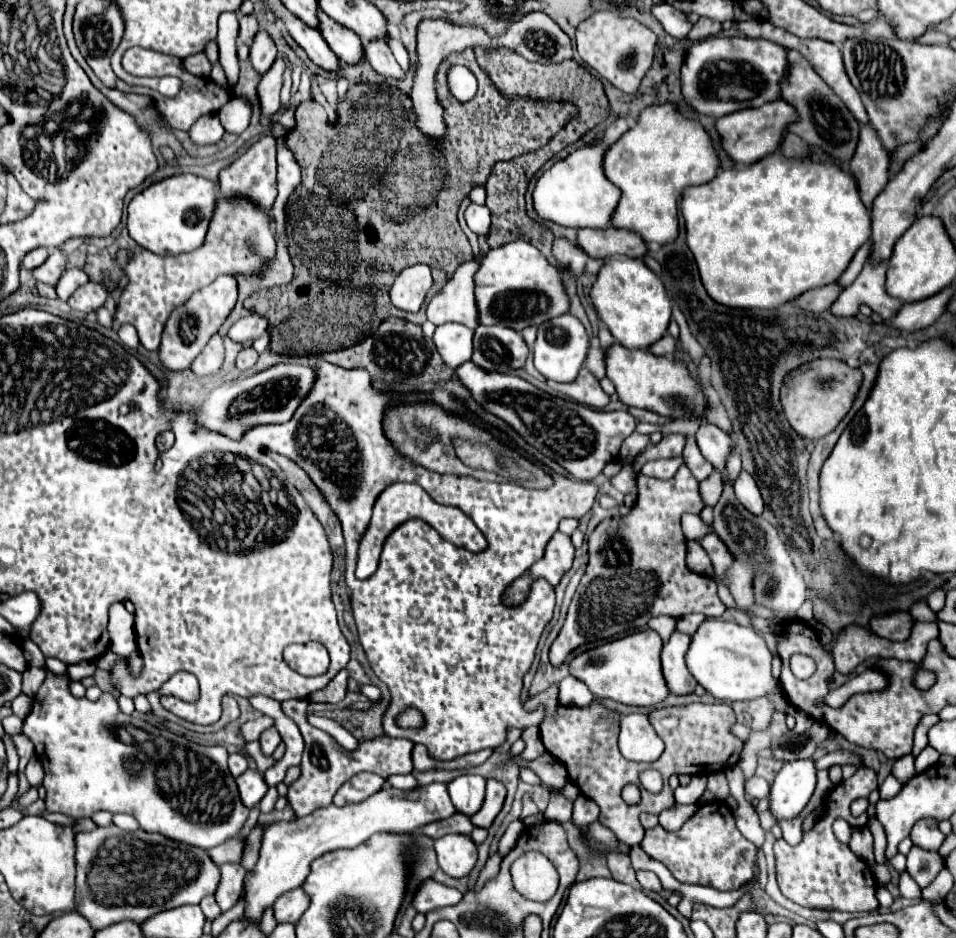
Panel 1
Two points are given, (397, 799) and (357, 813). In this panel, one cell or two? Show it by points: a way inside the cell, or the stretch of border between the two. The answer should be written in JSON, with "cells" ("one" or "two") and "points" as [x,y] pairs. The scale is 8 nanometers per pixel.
{"cells":"one","points":[[379,812]]}

